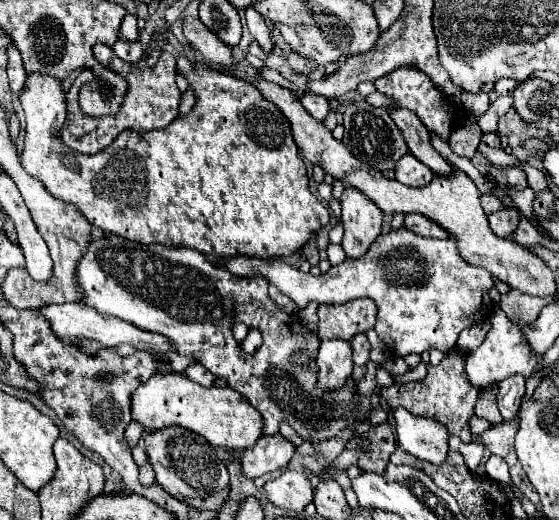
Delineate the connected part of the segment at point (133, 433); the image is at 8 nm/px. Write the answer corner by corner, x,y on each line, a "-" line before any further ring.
135,420
127,426
127,430
125,430
125,436
127,436
127,442
129,442
129,446
133,448
135,446
135,442
141,438
141,434
143,434
143,426
141,424
135,424

